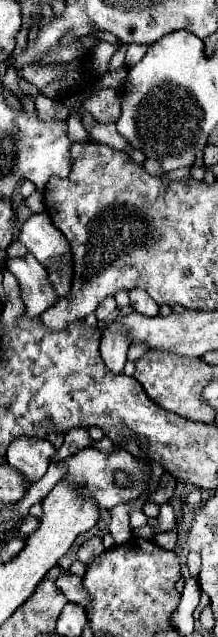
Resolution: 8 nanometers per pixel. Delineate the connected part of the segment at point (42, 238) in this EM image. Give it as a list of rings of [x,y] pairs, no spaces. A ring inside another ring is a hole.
[[[46,212],[32,214],[24,226],[20,228],[18,240],[42,262],[48,264],[52,258],[66,256],[70,252],[70,244],[64,234],[52,224]]]

